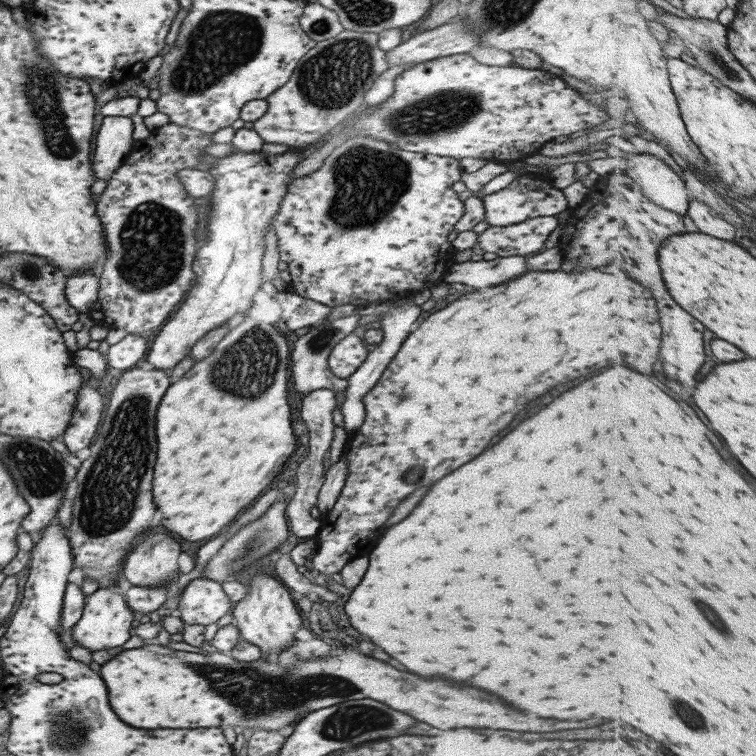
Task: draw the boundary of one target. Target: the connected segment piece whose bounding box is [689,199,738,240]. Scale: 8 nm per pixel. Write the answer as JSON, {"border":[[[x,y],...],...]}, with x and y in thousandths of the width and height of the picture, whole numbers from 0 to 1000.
{"border":[[[917,263],[913,271],[911,286],[918,288],[918,294],[926,299],[926,307],[934,307],[934,310],[942,310],[947,315],[955,315],[955,317],[971,317],[974,310],[976,310],[976,302],[968,299],[966,294],[960,294],[950,278],[939,278],[934,272],[934,267],[929,265]]]}

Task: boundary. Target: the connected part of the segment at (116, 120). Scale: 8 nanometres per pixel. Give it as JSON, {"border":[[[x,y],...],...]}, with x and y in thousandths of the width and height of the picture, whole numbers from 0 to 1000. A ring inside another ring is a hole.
{"border":[[[139,153],[130,177],[122,224],[127,238],[146,238],[180,188],[175,181],[177,164],[172,155]]]}

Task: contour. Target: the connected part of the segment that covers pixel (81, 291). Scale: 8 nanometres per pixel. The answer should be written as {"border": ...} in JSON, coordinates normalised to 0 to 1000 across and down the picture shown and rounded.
{"border":[[[124,358],[108,360],[89,368],[87,397],[101,406],[103,413],[116,413],[116,407],[127,399],[131,370]]]}

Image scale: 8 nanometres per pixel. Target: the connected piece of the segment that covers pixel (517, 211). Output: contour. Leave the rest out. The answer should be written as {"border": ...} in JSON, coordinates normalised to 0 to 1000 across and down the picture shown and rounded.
{"border":[[[688,230],[669,249],[636,262],[642,275],[642,291],[648,299],[677,299],[713,286],[737,286],[754,275],[743,251],[733,247],[724,230]]]}

